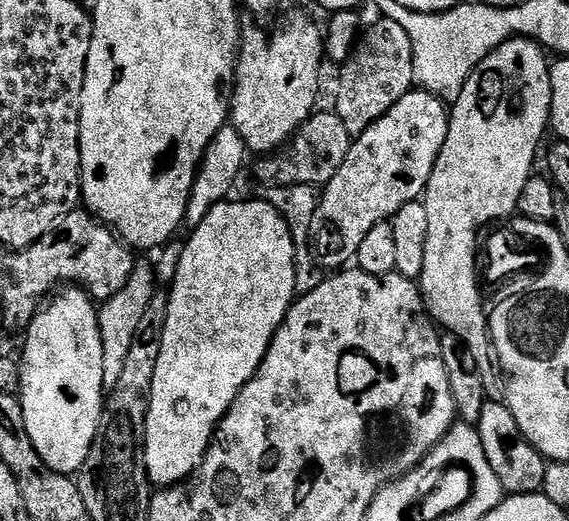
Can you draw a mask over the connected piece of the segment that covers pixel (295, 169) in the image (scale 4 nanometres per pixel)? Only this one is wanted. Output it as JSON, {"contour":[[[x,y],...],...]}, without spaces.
{"contour":[[[333,110],[312,113],[295,132],[288,144],[273,153],[268,153],[255,166],[256,176],[266,185],[309,185],[314,188],[325,186],[341,168],[351,149],[353,138],[339,115]]]}

